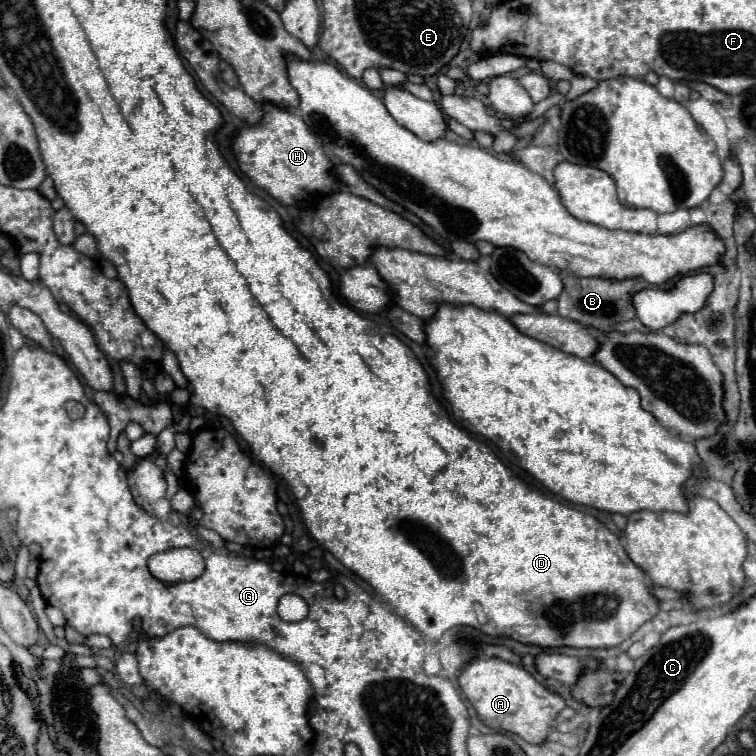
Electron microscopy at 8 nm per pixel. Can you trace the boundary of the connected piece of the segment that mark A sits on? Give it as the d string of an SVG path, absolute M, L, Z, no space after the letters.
M474 658L470 660L458 676L458 684L464 696L472 702L478 718L496 732L512 732L526 742L540 744L550 732L550 722L566 706L564 698L546 690L534 680L522 666L506 662L502 658Z

